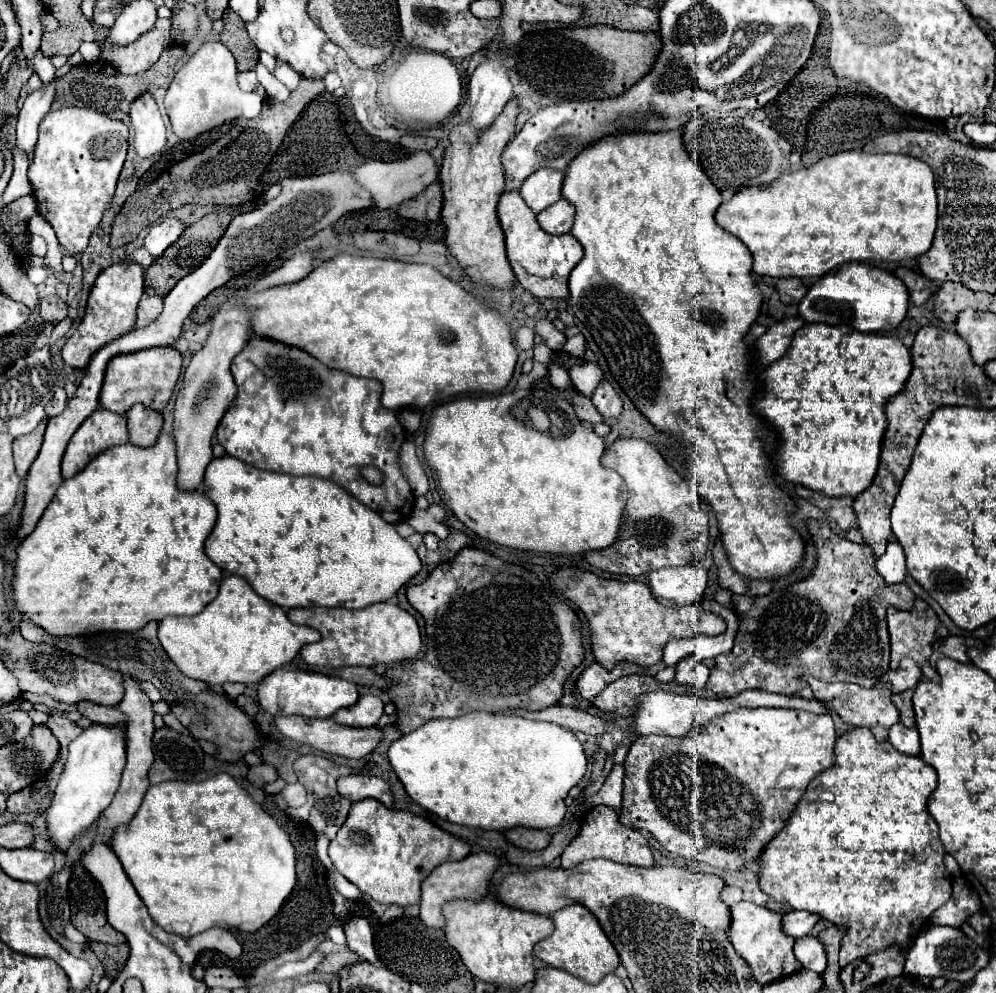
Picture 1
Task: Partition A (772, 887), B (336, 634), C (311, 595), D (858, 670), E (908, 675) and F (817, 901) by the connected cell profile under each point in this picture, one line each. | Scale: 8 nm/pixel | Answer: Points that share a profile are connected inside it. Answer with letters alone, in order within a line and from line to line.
A F
B
C
D
E

